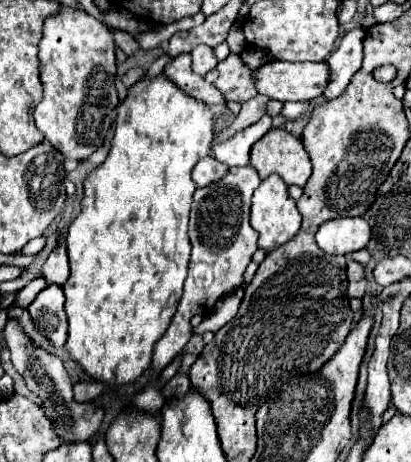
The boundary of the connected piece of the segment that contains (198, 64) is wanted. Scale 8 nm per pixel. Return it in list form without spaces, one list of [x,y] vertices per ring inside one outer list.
[[[197,46],[193,52],[193,70],[201,76],[205,76],[209,70],[213,70],[217,66],[217,58],[213,54],[211,46]]]

